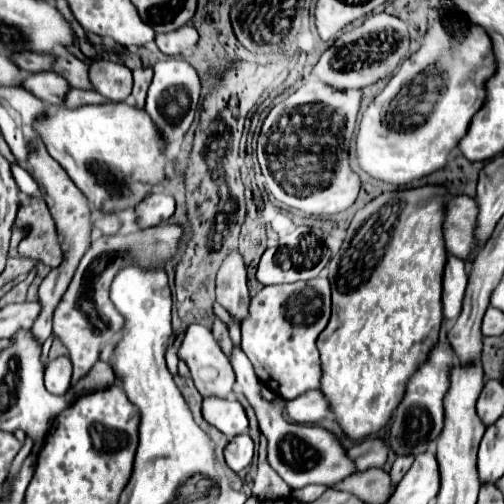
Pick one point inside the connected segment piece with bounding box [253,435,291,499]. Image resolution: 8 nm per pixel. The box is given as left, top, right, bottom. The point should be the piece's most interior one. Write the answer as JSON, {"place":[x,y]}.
{"place":[268,485]}

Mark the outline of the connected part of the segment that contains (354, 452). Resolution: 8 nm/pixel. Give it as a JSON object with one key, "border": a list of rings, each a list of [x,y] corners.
{"border":[[[369,437],[349,449],[349,457],[355,461],[359,471],[365,471],[369,467],[383,467],[387,461],[387,453],[389,445],[379,437]]]}

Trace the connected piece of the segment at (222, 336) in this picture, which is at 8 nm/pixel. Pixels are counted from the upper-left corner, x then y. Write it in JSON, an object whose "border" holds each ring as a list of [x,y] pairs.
{"border":[[[215,319],[215,321],[213,321],[213,335],[215,335],[217,343],[221,345],[223,353],[225,353],[225,355],[231,359],[233,343],[231,343],[231,339],[229,339],[229,331],[227,331],[227,327],[225,327],[225,323],[223,323],[221,319]]]}

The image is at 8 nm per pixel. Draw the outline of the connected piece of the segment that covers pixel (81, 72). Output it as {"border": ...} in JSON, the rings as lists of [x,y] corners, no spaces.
{"border":[[[57,57],[55,71],[63,75],[71,83],[71,87],[93,91],[93,85],[89,81],[89,67],[83,61],[75,57]]]}

